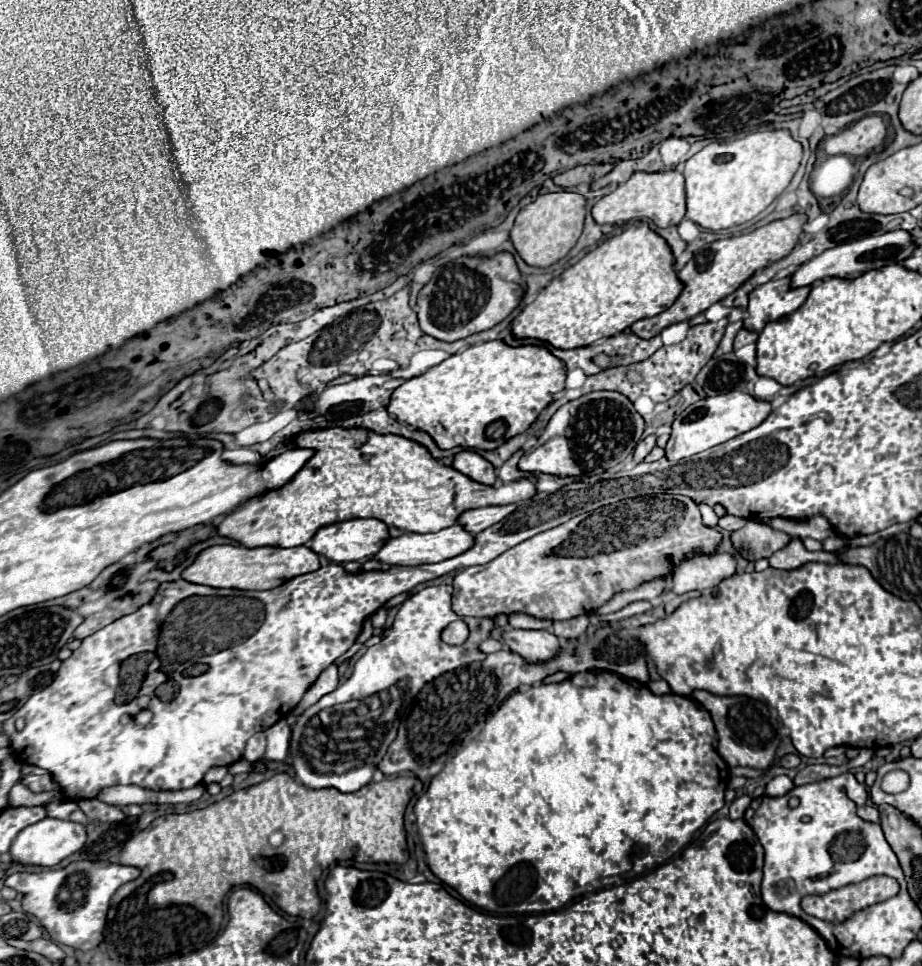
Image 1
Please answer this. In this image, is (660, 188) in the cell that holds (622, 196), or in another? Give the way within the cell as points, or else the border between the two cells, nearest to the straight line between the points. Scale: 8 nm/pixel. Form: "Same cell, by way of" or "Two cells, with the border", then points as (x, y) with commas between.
Same cell, by way of (640, 187)

